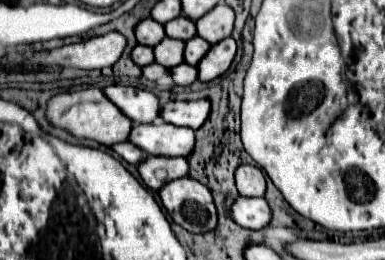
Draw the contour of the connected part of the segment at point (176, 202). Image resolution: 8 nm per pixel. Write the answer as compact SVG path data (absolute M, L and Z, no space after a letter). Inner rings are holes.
M179 178L165 184L159 190L159 196L173 222L185 230L209 232L217 228L217 208L211 190L205 184L193 178Z

